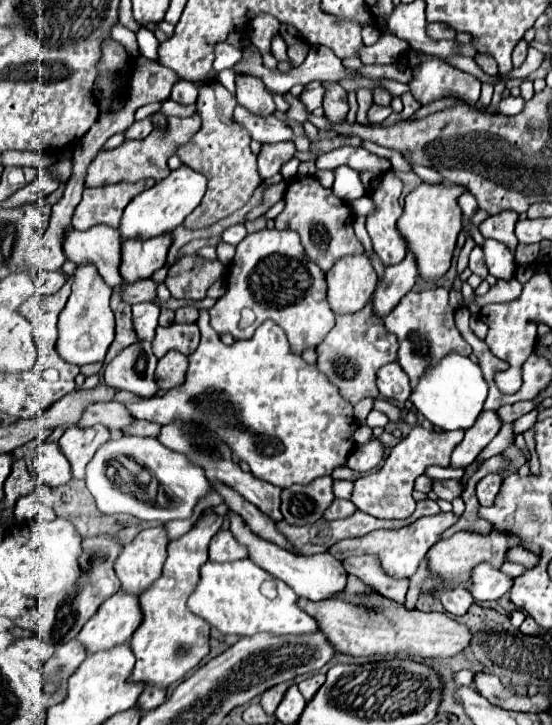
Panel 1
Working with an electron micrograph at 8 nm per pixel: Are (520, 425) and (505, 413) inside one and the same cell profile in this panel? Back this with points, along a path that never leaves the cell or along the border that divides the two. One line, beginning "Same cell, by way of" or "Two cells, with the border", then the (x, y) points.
Two cells, with the border (513, 422), (519, 419), (519, 417), (525, 415), (525, 413), (529, 413), (529, 411), (532, 411), (534, 408), (539, 407)

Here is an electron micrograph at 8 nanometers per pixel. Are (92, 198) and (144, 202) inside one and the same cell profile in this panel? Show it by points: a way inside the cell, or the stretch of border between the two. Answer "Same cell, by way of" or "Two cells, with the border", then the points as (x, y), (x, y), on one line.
Two cells, with the border (118, 228), (125, 207), (139, 193), (153, 187), (156, 182)

